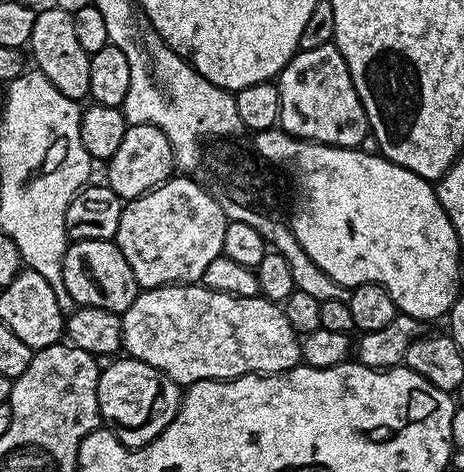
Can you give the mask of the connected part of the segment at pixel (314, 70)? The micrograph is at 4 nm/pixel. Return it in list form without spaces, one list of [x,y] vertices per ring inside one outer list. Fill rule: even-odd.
[[[335,43],[314,46],[314,50],[299,50],[292,61],[285,66],[278,77],[280,90],[280,123],[279,127],[297,140],[310,140],[314,144],[329,144],[339,148],[360,148],[363,140],[369,139],[366,110],[354,90],[346,58],[336,49]]]

